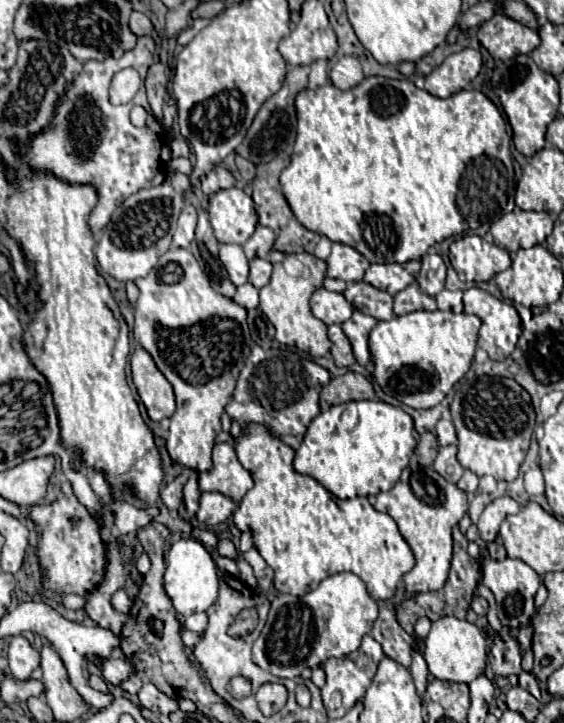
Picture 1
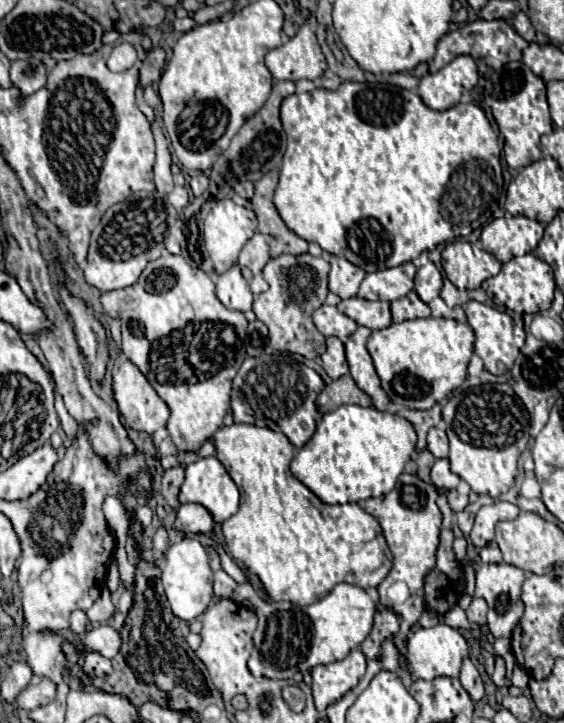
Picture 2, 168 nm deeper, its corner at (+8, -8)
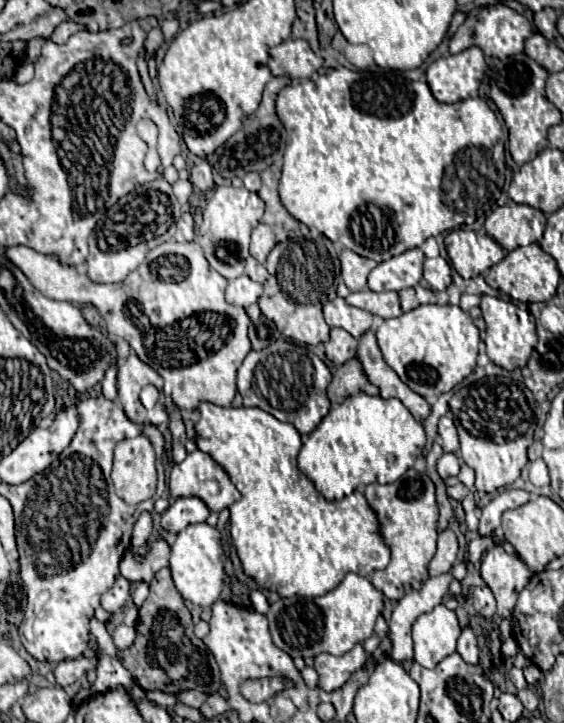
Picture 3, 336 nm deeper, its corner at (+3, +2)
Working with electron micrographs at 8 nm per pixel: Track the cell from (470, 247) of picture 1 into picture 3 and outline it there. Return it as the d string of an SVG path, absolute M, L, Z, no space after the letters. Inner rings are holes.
M452 230L446 238L448 256L462 278L480 276L490 266L498 264L506 252L486 232Z

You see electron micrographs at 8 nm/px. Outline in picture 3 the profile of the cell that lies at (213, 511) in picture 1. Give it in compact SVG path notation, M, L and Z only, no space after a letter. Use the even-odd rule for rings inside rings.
M178 498L164 514L162 514L162 530L178 534L188 524L204 522L208 518L210 510L200 498Z

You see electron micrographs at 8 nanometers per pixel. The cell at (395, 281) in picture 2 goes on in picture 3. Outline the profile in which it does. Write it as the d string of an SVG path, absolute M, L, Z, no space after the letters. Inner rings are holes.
M412 248L400 254L400 256L392 256L390 260L380 262L368 276L368 286L374 292L382 292L382 290L402 290L408 286L416 286L423 278L423 263L425 255L420 248Z

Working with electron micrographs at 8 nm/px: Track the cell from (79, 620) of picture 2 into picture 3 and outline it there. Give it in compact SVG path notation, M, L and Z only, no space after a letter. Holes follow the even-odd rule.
M92 618L90 632L94 634L94 638L96 638L96 642L98 642L98 646L100 646L100 650L104 654L108 654L110 658L120 658L120 652L114 646L114 642L112 642L112 638L110 638L110 634L108 634L108 630L106 630L106 626L102 622L98 622L96 618Z

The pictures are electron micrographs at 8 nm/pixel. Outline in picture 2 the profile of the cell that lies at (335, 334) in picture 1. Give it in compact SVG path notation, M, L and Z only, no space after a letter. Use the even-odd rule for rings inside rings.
M329 336L327 338L327 350L325 354L321 356L321 362L323 362L323 368L325 372L337 380L345 374L349 374L349 366L347 366L347 360L345 360L345 350L343 350L343 342L335 336Z

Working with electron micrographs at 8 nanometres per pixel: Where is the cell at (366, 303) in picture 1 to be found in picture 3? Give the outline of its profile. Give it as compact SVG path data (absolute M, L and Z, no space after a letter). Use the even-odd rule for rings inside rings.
M360 290L360 292L352 292L346 302L350 306L368 310L376 316L382 318L396 318L402 314L400 310L400 300L396 292L372 292L372 290Z

